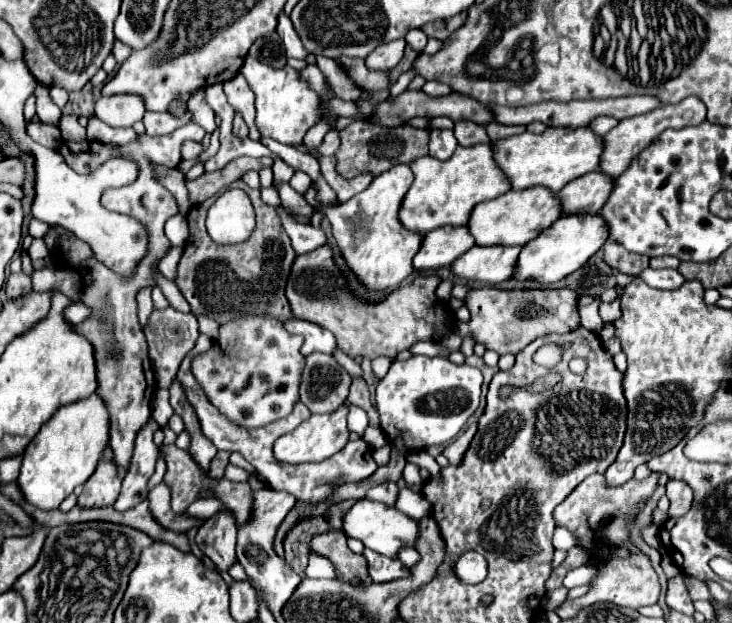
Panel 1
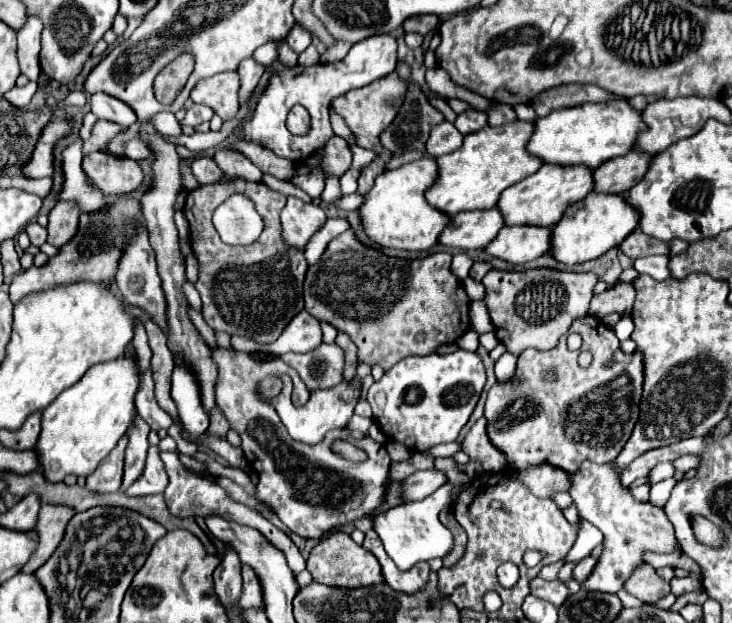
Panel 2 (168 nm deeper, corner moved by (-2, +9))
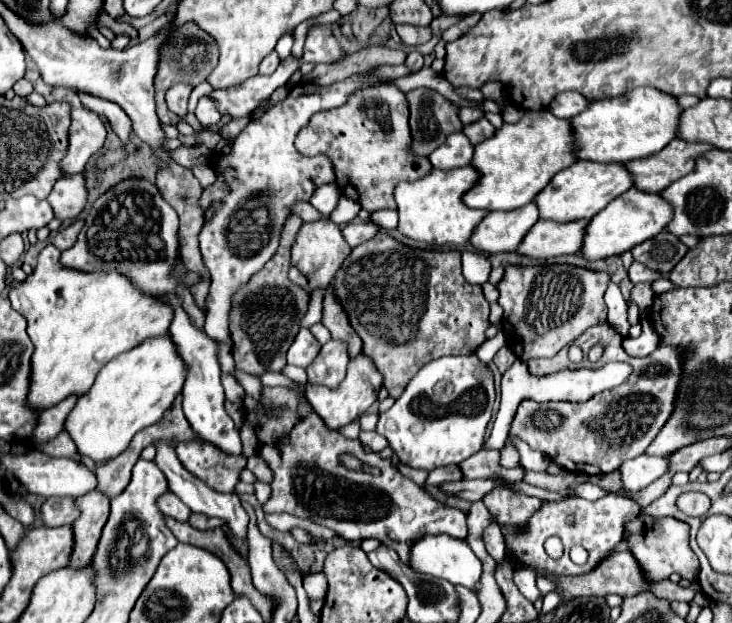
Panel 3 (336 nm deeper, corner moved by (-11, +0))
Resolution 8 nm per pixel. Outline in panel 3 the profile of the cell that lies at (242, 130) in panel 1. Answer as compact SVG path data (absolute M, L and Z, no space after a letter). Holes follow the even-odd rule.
M273 51L273 53L269 53L269 55L261 61L261 65L259 65L259 75L271 75L271 73L275 73L277 67L279 67L279 57L277 57L277 53Z

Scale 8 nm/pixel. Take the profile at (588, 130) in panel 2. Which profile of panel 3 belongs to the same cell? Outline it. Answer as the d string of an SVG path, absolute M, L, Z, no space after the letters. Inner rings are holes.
M633 89L611 101L595 101L587 111L571 119L577 161L597 163L627 163L633 159L649 157L661 151L675 139L675 125L679 121L677 97L659 93L657 89Z

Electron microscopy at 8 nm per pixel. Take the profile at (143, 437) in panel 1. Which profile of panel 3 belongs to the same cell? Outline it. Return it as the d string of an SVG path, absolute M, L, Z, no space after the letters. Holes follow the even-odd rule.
M165 491L159 499L157 499L157 507L161 513L175 517L179 521L187 521L191 509L187 509L187 505L183 505L183 501L179 501L179 497L175 497L175 493Z

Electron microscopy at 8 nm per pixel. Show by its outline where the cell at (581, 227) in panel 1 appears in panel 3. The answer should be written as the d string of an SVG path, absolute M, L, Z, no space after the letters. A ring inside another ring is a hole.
M635 187L613 199L605 209L601 209L587 225L581 255L587 261L601 261L613 255L621 255L625 251L631 251L635 245L659 235L667 221L671 219L671 207L655 193L643 193Z

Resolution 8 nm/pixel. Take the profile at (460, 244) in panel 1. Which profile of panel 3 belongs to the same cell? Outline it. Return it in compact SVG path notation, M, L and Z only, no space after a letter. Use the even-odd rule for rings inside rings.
M525 205L523 209L513 209L507 213L491 211L471 235L471 245L483 253L507 253L519 247L519 241L537 223L537 205Z

